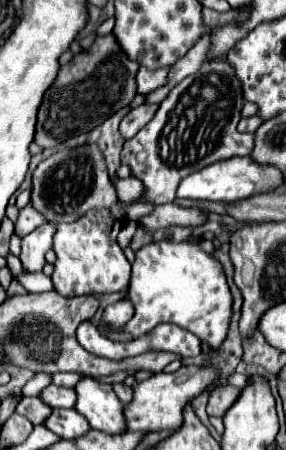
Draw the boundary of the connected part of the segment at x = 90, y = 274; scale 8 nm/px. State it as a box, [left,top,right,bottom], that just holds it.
[51,203,131,297]

